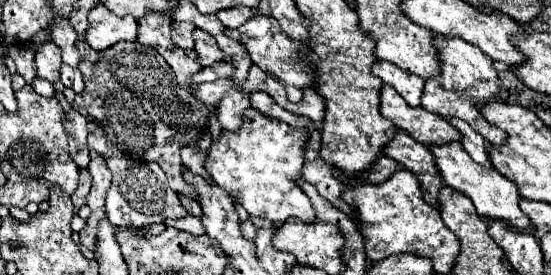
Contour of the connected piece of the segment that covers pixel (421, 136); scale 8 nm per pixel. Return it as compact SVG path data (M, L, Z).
M382 85L380 113L390 119L398 129L408 131L422 145L448 145L460 141L462 135L444 117L426 111L424 107L410 107L388 85Z

